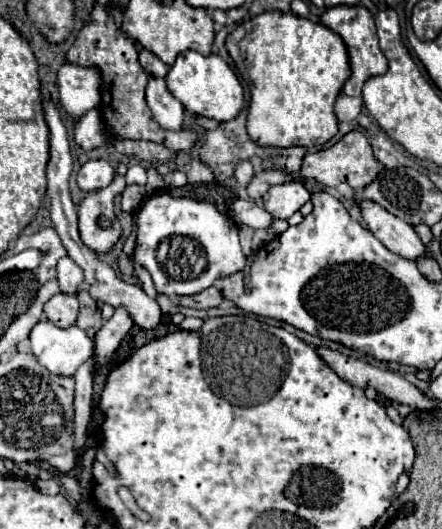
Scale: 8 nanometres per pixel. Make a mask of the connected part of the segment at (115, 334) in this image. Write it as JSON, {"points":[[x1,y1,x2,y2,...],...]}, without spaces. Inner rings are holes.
{"points":[[117,308,115,314,97,330,97,334,95,334,95,348,93,348,95,376,105,370,107,362,111,360,113,352,117,350,119,342,123,340,123,336,129,332,131,326,133,326,133,320,127,314,127,310,119,310]]}

